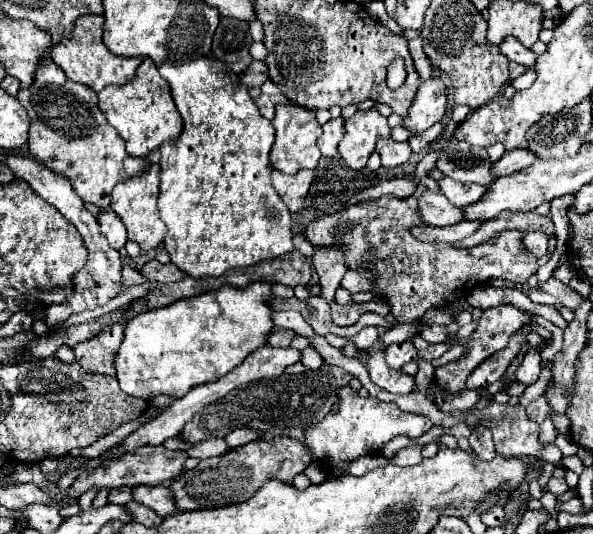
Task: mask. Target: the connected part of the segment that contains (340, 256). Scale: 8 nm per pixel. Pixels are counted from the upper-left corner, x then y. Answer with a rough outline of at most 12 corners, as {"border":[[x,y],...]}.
{"border":[[314,249],[320,297],[332,303],[346,275],[344,251]]}

